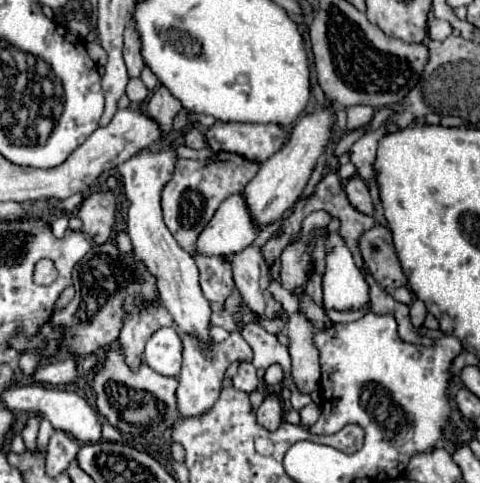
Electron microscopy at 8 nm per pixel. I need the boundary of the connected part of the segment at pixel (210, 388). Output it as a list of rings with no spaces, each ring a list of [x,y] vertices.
[[[237,330],[231,332],[231,336],[225,342],[213,344],[213,346],[199,346],[191,336],[181,336],[183,338],[183,368],[179,374],[179,386],[175,392],[177,406],[179,406],[179,416],[181,418],[197,418],[211,410],[211,406],[217,402],[219,392],[221,392],[221,380],[225,370],[229,368],[231,362],[235,360],[253,360],[253,350],[251,346],[243,340],[241,332]]]

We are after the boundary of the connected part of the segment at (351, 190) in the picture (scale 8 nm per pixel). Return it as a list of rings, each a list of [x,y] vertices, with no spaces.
[[[353,176],[353,178],[347,180],[345,192],[347,192],[349,202],[353,204],[353,208],[357,208],[359,212],[369,214],[369,216],[375,214],[375,210],[373,210],[373,200],[371,200],[371,196],[369,196],[369,188],[367,188],[367,184],[365,184],[359,176]]]

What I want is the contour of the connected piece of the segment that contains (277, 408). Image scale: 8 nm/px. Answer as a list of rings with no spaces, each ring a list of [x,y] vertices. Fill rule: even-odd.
[[[271,394],[263,400],[263,404],[257,408],[257,424],[265,430],[273,432],[281,424],[281,400],[277,394]]]

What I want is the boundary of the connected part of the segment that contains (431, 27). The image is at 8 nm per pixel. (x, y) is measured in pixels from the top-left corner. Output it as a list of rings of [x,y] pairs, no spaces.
[[[431,18],[431,20],[427,22],[427,34],[429,34],[431,40],[443,40],[443,38],[447,38],[451,32],[453,32],[453,28],[451,28],[451,24],[445,22],[445,20]]]

